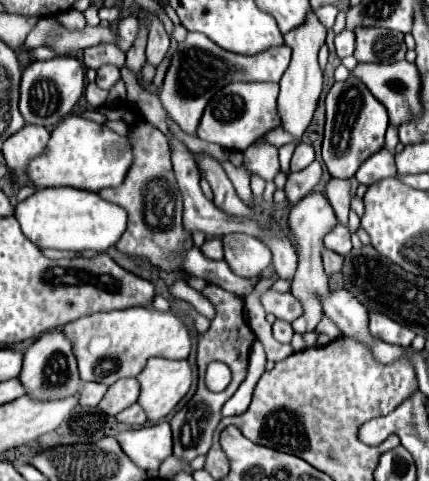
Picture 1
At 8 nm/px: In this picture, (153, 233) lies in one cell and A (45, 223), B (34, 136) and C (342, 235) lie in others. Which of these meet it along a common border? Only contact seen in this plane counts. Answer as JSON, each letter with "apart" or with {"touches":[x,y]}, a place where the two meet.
{"A":{"touches":[123,208]},"B":"apart","C":"apart"}

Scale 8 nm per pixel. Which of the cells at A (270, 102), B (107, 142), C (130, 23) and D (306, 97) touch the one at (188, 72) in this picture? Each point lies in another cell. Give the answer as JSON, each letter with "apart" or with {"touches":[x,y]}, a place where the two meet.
{"A":{"touches":[223,87]},"B":"apart","C":"apart","D":{"touches":[290,60]}}

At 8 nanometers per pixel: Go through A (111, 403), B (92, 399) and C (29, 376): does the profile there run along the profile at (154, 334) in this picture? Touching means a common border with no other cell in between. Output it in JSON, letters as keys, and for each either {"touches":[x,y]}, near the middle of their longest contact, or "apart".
{"A":{"touches":[120,378]},"B":{"touches":[97,381]},"C":{"touches":[74,353]}}

